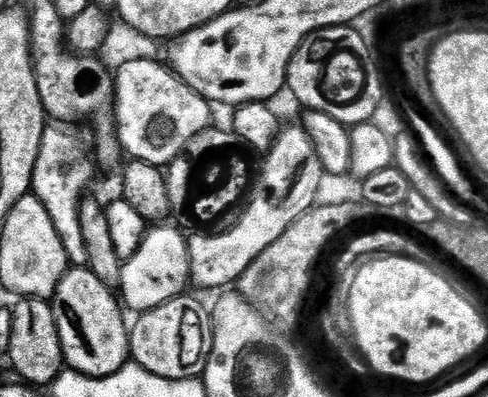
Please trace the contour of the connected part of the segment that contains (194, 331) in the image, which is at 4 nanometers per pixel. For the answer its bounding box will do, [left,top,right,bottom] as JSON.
[129,293,207,378]

